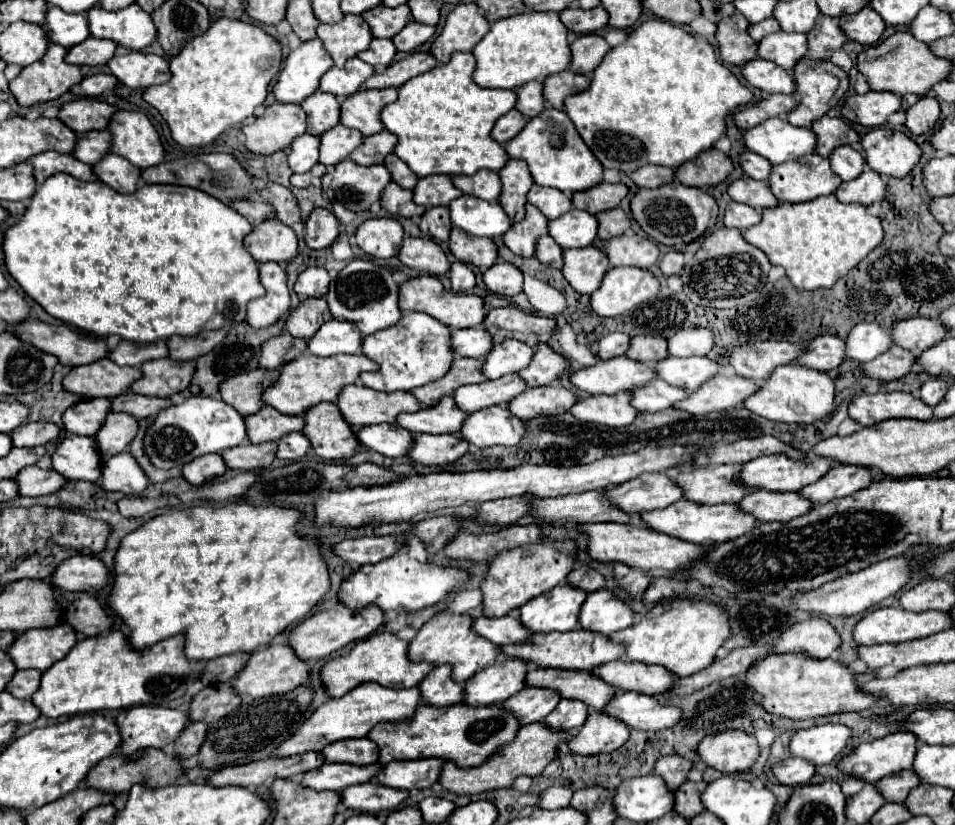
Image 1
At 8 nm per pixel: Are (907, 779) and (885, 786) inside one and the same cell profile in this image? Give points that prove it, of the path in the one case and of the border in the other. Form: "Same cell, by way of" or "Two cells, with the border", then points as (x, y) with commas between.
Same cell, by way of (896, 785)

